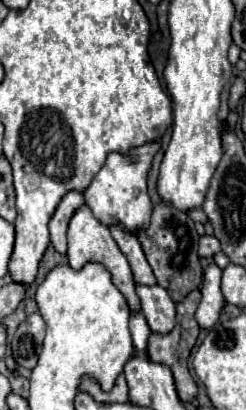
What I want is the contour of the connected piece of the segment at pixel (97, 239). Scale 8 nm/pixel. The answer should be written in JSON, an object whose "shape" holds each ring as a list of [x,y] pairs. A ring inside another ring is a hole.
{"shape":[[[82,204],[74,216],[70,218],[70,224],[68,224],[68,250],[66,250],[66,256],[68,256],[68,262],[74,270],[82,268],[86,262],[90,260],[96,260],[96,262],[102,262],[110,274],[112,274],[112,280],[114,284],[120,288],[120,292],[126,296],[128,304],[130,304],[130,310],[138,310],[140,308],[140,300],[134,292],[134,278],[132,278],[132,272],[130,272],[130,266],[128,266],[128,260],[124,258],[124,254],[120,252],[120,248],[116,246],[114,238],[110,236],[110,230],[108,226],[104,226],[102,222],[96,222],[96,216],[92,214],[92,210],[88,210],[86,204]]]}

